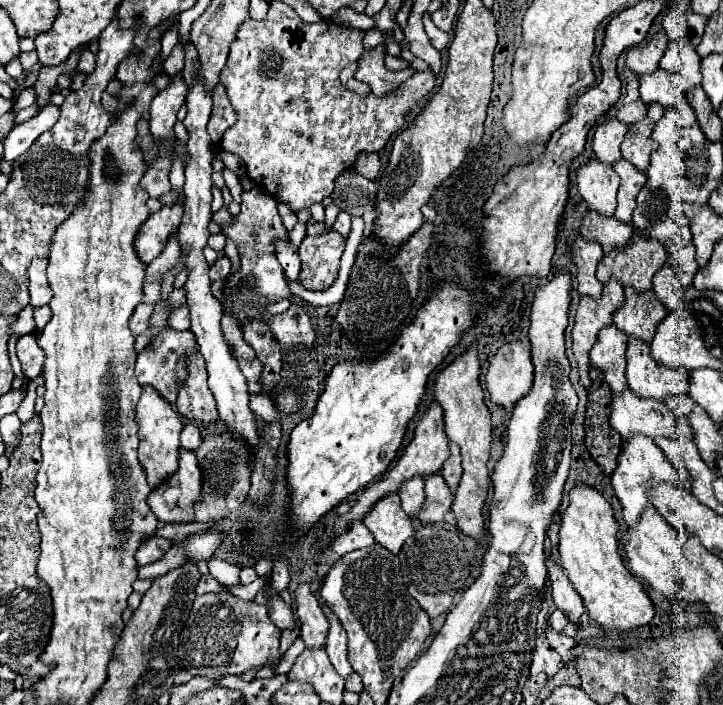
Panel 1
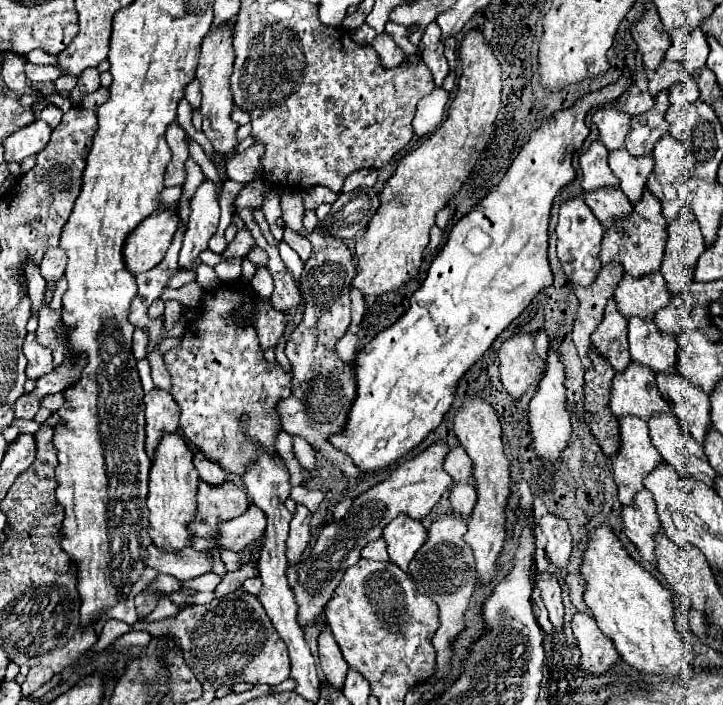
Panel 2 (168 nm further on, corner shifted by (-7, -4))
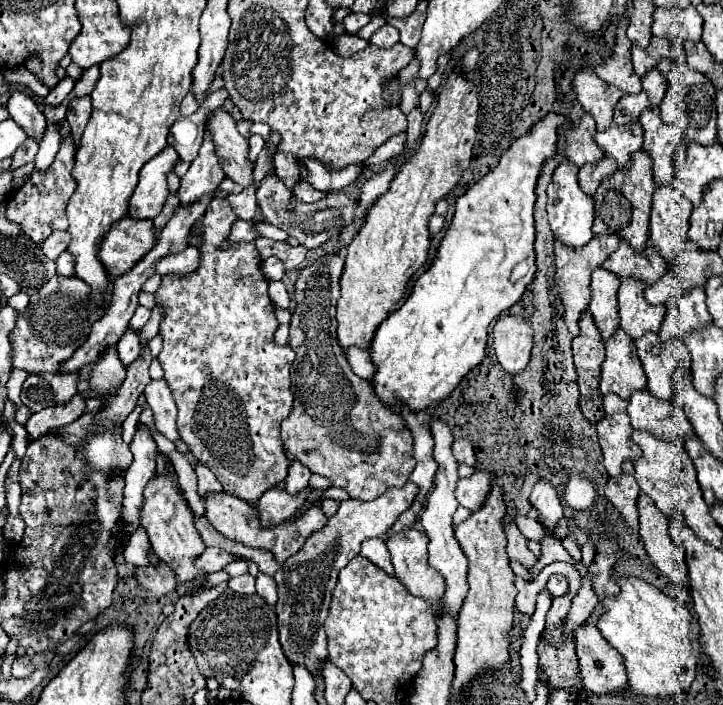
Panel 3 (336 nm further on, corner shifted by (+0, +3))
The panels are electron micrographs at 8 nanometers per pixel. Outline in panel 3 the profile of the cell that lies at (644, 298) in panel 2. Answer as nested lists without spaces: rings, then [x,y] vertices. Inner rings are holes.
[[[620,240],[616,252],[612,252],[602,266],[618,276],[632,276],[644,280],[646,284],[654,284],[666,272],[666,262],[650,244],[650,240],[644,252],[636,252],[628,242]]]

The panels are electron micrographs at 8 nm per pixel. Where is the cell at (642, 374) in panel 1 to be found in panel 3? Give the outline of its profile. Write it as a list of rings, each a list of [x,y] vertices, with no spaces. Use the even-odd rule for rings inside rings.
[[[620,278],[622,284],[618,288],[618,302],[620,302],[620,326],[624,332],[630,334],[632,340],[640,338],[644,332],[652,330],[658,332],[660,324],[664,322],[666,308],[654,306],[644,300],[644,282],[636,278]]]

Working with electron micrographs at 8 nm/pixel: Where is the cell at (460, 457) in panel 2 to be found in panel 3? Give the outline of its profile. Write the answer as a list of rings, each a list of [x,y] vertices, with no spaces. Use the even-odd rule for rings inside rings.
[[[456,440],[452,444],[452,452],[458,462],[468,464],[468,466],[476,466],[476,452],[474,452],[474,446],[470,440]]]

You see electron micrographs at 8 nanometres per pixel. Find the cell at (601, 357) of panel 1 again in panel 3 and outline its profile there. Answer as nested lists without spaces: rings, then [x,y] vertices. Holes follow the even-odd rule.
[[[596,268],[592,272],[592,300],[590,300],[590,314],[602,334],[602,340],[608,340],[620,322],[618,316],[618,300],[616,292],[620,286],[620,278],[606,268]]]

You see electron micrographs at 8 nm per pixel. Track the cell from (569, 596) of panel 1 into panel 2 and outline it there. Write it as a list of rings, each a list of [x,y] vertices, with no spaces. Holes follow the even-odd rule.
[[[547,513],[539,519],[539,527],[547,537],[545,553],[547,553],[549,561],[557,569],[565,569],[569,565],[569,553],[571,553],[571,541],[573,541],[565,519]]]

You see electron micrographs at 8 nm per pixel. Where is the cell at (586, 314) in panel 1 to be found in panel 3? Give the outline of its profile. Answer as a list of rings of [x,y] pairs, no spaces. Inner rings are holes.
[[[594,236],[588,244],[584,244],[584,248],[568,248],[566,244],[560,244],[560,240],[554,240],[554,262],[556,262],[556,278],[554,278],[554,284],[556,284],[556,290],[562,298],[562,304],[564,304],[564,318],[566,318],[566,326],[570,330],[572,336],[578,336],[578,320],[580,320],[580,314],[588,308],[588,302],[590,302],[590,274],[596,266],[600,266],[618,246],[620,238],[618,236]]]

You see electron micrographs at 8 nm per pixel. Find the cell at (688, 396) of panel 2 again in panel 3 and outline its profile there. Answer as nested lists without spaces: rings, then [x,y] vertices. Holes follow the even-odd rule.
[[[648,332],[648,336],[640,336],[640,340],[636,340],[634,344],[636,344],[636,354],[642,362],[642,368],[648,376],[648,390],[660,400],[672,398],[672,374],[680,362],[686,362],[688,366],[688,358],[690,358],[684,340],[672,340],[672,344],[660,344],[658,334]]]

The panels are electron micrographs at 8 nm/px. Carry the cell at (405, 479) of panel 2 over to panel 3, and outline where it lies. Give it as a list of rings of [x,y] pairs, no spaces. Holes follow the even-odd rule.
[[[408,482],[404,488],[388,488],[386,494],[378,496],[372,502],[360,502],[352,498],[340,502],[338,512],[328,520],[328,524],[322,530],[314,532],[306,540],[304,548],[288,558],[274,574],[274,580],[278,584],[278,634],[282,650],[290,664],[304,664],[312,676],[320,674],[320,668],[328,658],[324,620],[328,616],[338,572],[354,556],[358,556],[360,544],[366,538],[382,538],[392,528],[396,518],[410,508],[416,494],[416,484]]]

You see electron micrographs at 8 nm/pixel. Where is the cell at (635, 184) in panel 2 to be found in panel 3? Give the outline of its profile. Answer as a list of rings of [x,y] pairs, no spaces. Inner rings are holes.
[[[640,122],[626,124],[624,128],[618,128],[614,124],[604,132],[596,132],[594,140],[606,154],[616,158],[618,166],[624,166],[630,156],[642,148],[642,128]]]

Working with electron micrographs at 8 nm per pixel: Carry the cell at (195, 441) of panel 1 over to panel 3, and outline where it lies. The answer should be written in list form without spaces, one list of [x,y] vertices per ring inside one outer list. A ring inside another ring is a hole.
[[[198,462],[194,470],[196,470],[196,476],[198,476],[198,494],[200,496],[222,492],[222,484],[218,482],[218,478],[204,464]]]

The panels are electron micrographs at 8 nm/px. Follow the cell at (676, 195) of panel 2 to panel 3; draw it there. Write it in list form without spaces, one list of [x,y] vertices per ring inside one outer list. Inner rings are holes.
[[[648,108],[640,114],[640,124],[644,128],[644,150],[654,162],[656,184],[668,184],[674,178],[672,154],[682,148],[682,130],[676,124],[664,124],[658,108]]]

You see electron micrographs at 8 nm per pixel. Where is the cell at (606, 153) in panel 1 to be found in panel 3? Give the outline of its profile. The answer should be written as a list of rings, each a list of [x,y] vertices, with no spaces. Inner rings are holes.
[[[588,66],[574,74],[572,88],[582,108],[594,116],[598,130],[606,130],[608,126],[612,126],[612,112],[622,96],[618,88],[604,84],[604,80],[600,80]]]

